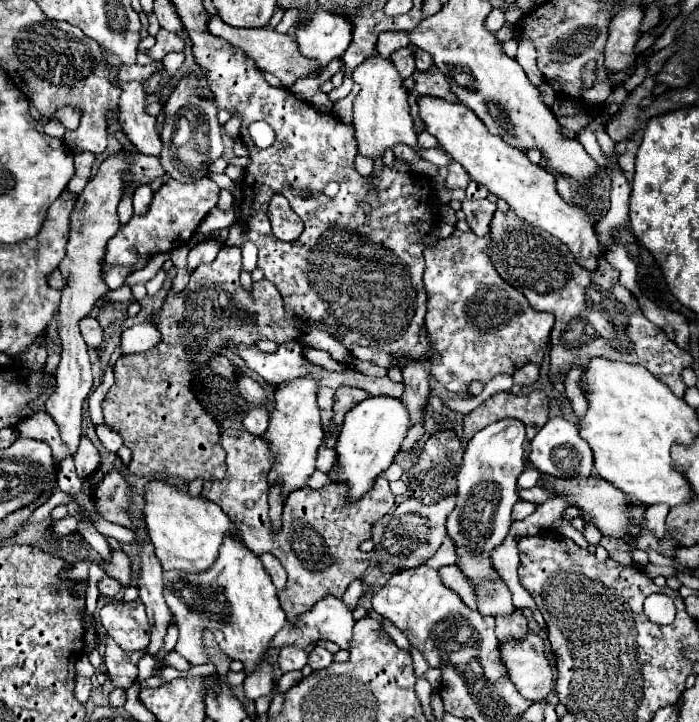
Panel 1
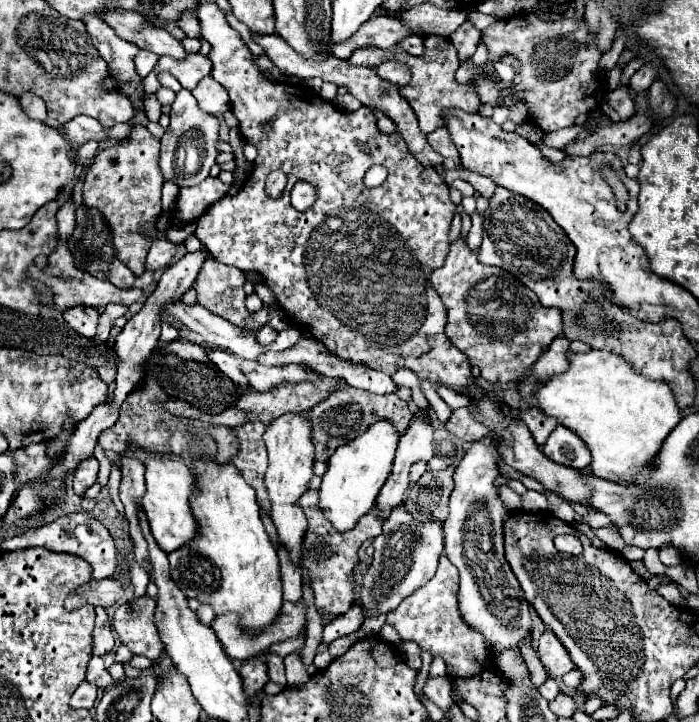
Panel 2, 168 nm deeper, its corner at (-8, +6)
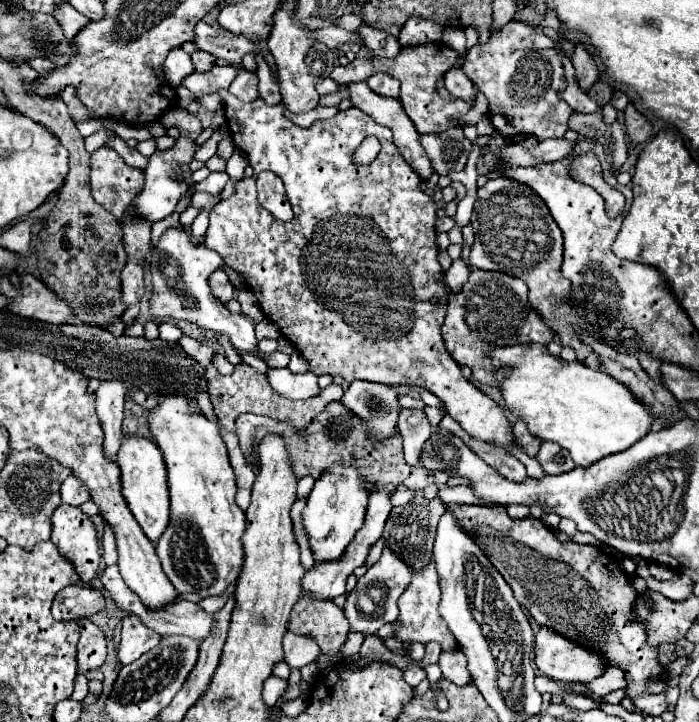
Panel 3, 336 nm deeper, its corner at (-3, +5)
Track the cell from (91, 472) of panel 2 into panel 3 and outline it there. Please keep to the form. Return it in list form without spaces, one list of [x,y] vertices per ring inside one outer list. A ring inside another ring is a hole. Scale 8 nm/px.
[[[68,477],[62,485],[60,485],[60,497],[62,497],[62,503],[68,503],[72,507],[80,507],[82,503],[88,501],[88,491],[84,491],[82,483]]]

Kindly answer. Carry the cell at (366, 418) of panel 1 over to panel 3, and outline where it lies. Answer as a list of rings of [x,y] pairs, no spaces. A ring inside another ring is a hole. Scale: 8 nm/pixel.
[[[340,465],[332,467],[332,471],[326,471],[322,479],[316,481],[302,511],[302,525],[308,535],[308,547],[314,561],[336,561],[344,555],[348,543],[364,523],[368,503],[368,491],[364,485],[366,483],[356,475],[356,471],[352,471],[352,467]]]

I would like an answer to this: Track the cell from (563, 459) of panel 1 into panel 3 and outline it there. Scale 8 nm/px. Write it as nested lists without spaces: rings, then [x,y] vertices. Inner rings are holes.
[[[542,443],[536,459],[546,475],[560,475],[574,469],[574,463],[568,451],[564,451],[560,445],[554,445],[554,443]]]

